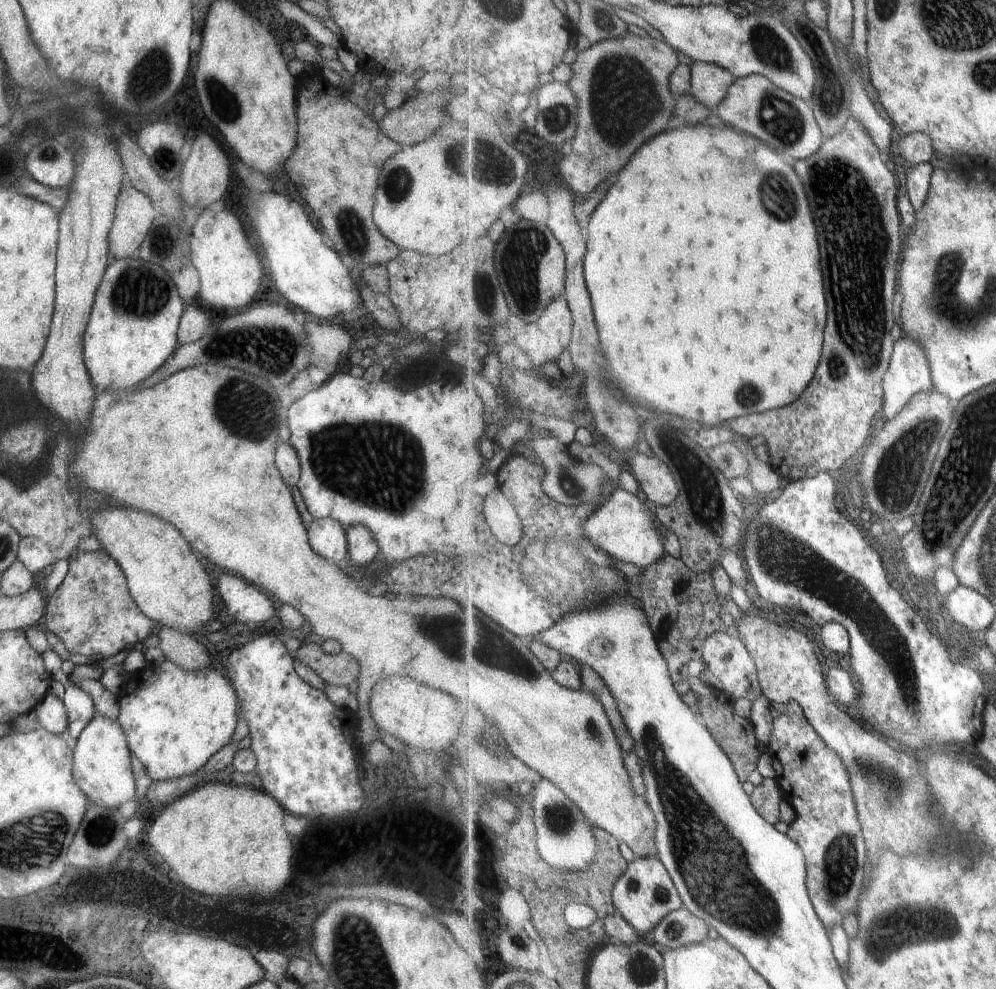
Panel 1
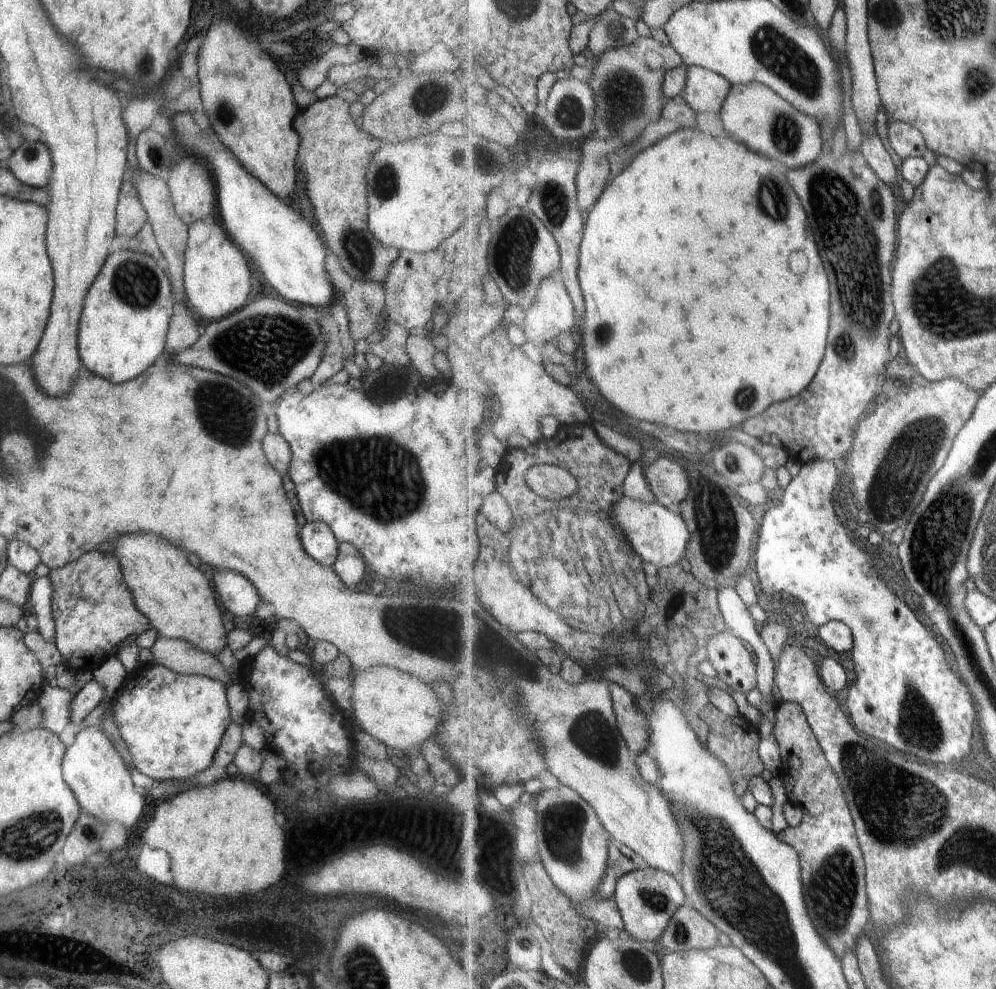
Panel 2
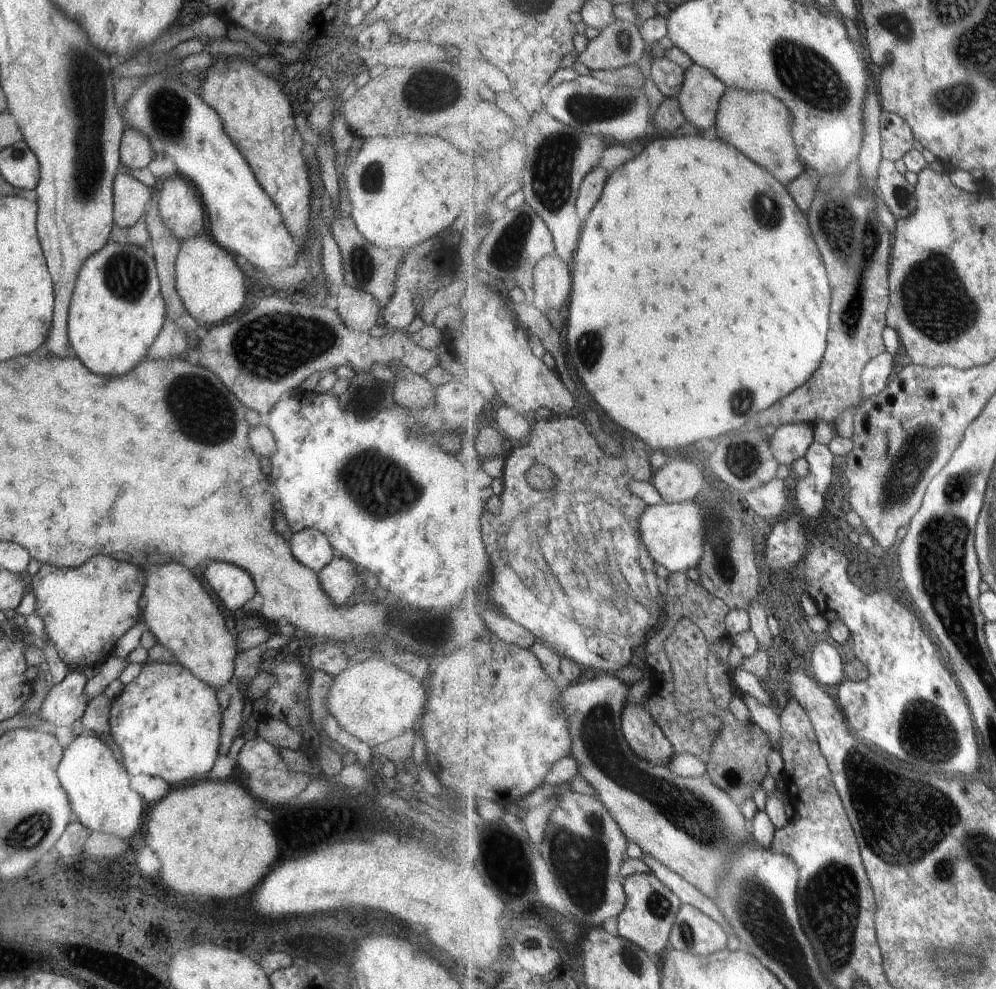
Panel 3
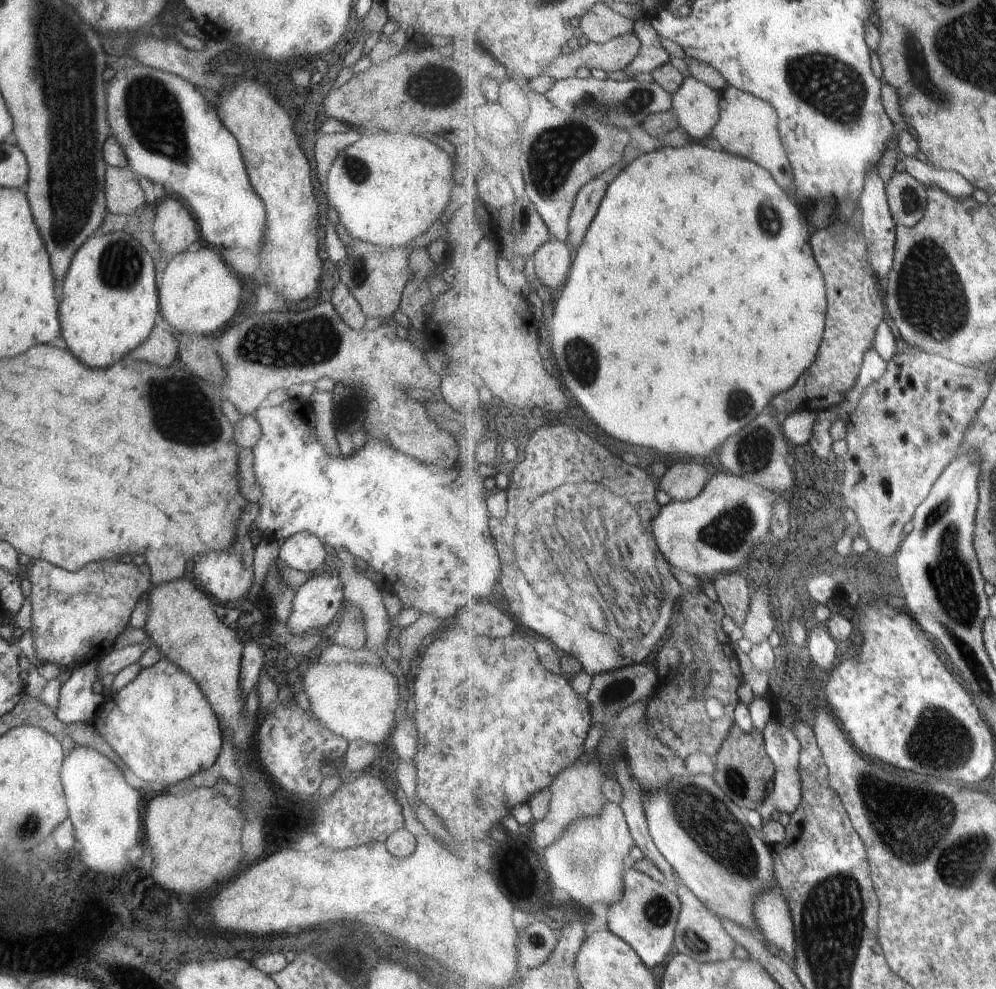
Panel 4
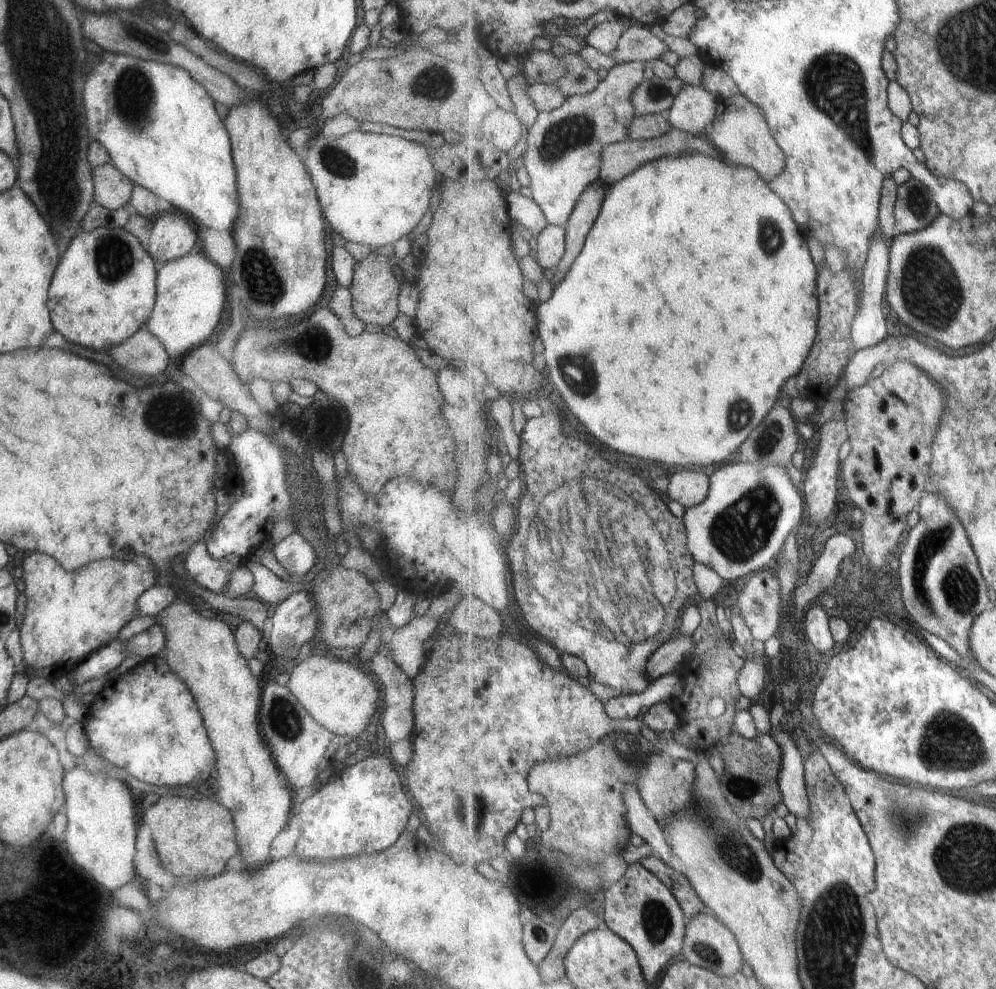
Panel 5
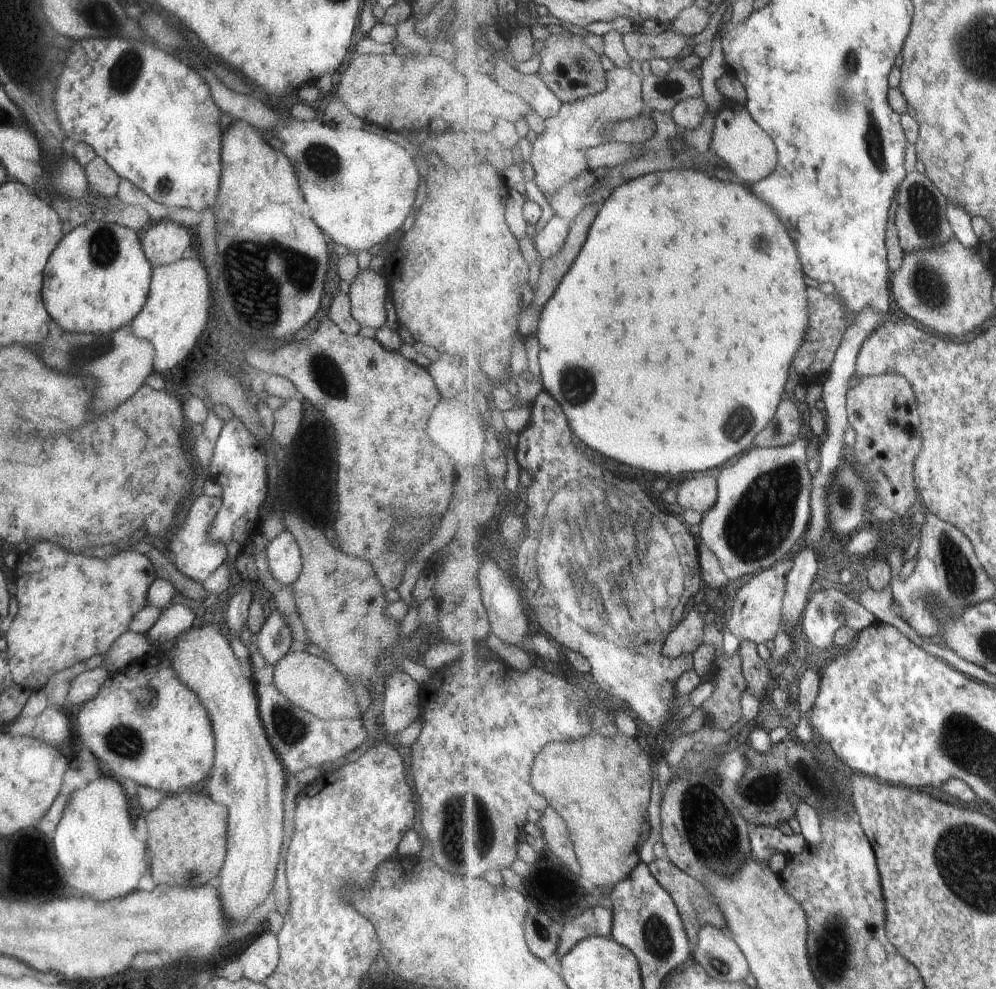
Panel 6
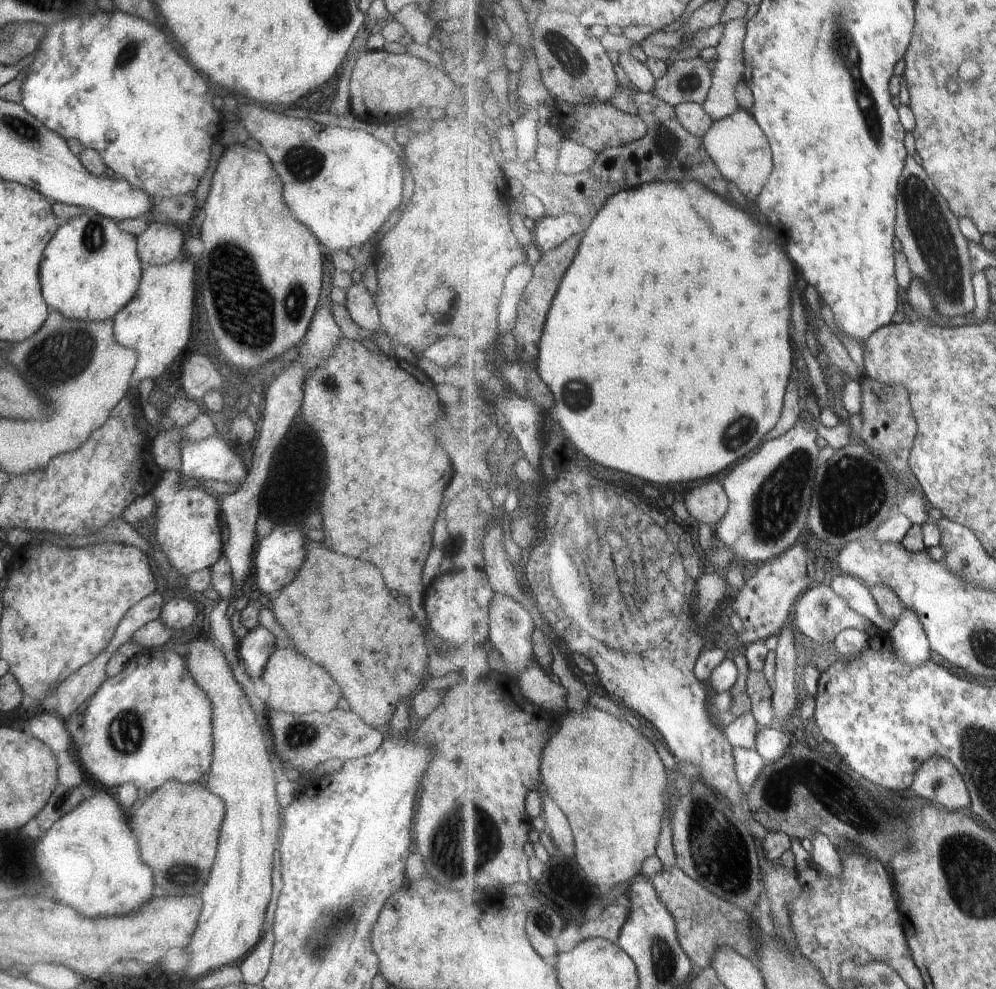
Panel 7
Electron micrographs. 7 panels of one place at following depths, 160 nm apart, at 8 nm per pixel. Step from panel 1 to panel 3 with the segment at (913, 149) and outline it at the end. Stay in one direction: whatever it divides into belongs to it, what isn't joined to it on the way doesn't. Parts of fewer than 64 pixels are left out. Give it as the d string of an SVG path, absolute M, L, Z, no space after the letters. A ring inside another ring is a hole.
M883 110L880 123L883 158L897 162L918 147L913 129L898 114Z

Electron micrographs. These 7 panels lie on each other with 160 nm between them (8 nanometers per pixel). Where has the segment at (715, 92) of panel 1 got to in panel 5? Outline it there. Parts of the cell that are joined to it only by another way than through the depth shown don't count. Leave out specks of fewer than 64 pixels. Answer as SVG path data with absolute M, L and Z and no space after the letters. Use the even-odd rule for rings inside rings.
M685 84L668 112L668 120L677 129L703 137L718 114L717 99L703 85Z

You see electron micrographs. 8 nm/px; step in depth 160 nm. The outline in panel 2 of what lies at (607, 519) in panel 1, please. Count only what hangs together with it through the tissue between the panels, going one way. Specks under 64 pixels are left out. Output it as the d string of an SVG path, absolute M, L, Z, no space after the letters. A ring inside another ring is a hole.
M624 497L612 507L611 511L614 513L615 524L626 533L634 552L645 563L651 563L663 570L665 567L679 565L681 559L686 558L690 545L690 533L686 522L682 520L676 509L667 509L657 501L647 503L643 500Z

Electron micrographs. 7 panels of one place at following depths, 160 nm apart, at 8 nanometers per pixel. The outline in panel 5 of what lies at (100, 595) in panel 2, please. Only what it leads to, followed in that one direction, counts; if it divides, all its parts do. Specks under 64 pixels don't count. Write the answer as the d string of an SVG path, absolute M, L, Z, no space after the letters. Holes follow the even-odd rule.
M33 552L22 561L22 581L26 600L25 618L19 627L19 638L25 671L28 676L54 681L72 671L90 652L115 639L119 629L139 616L136 598L156 581L155 565L146 556L133 556L131 560L96 560L83 568L65 572L51 556Z

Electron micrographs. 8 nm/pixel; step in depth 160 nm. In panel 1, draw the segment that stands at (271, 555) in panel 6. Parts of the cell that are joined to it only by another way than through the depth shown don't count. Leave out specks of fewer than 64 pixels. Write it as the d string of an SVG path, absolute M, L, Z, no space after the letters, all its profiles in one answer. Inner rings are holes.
M329 517L314 519L306 529L307 544L321 558L344 565L347 557L347 542L344 528Z

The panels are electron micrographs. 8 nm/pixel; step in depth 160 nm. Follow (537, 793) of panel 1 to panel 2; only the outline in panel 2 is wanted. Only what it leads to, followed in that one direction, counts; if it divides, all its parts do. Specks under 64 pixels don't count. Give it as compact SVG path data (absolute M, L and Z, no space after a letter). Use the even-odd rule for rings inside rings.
M563 785L561 788L551 788L544 790L534 796L532 803L537 812L536 836L539 836L539 850L543 864L547 872L551 874L553 882L557 888L563 892L567 899L570 899L577 908L581 918L587 918L598 923L601 929L625 930L624 921L613 896L605 899L598 896L598 887L604 880L609 863L609 848L613 842L611 834L602 826L599 818L595 815L594 809L569 786Z

